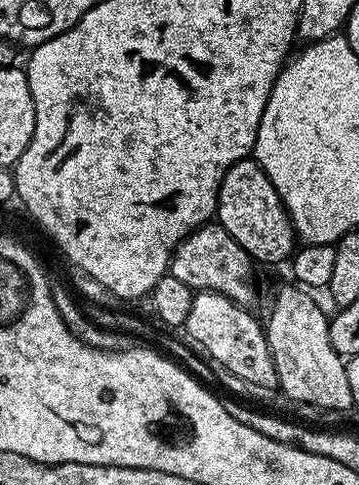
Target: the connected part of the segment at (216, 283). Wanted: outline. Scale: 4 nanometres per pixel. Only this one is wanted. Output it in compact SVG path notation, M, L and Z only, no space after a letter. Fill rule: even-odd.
M207 223L189 233L178 244L170 260L168 273L180 279L180 283L188 283L190 289L219 293L240 306L250 307L254 301L254 268L255 262L244 251L244 247L240 247L240 243L236 243L236 239L232 239L222 225Z

